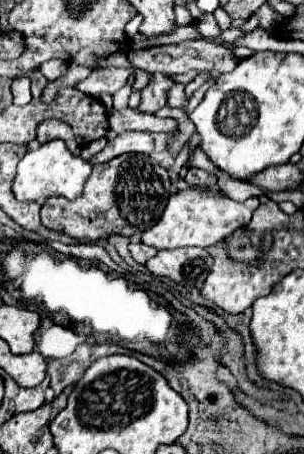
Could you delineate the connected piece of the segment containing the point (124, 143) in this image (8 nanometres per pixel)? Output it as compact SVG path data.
M123 132L113 142L107 142L107 146L99 154L89 158L89 164L103 164L121 154L151 154L151 152L153 138L149 132Z

